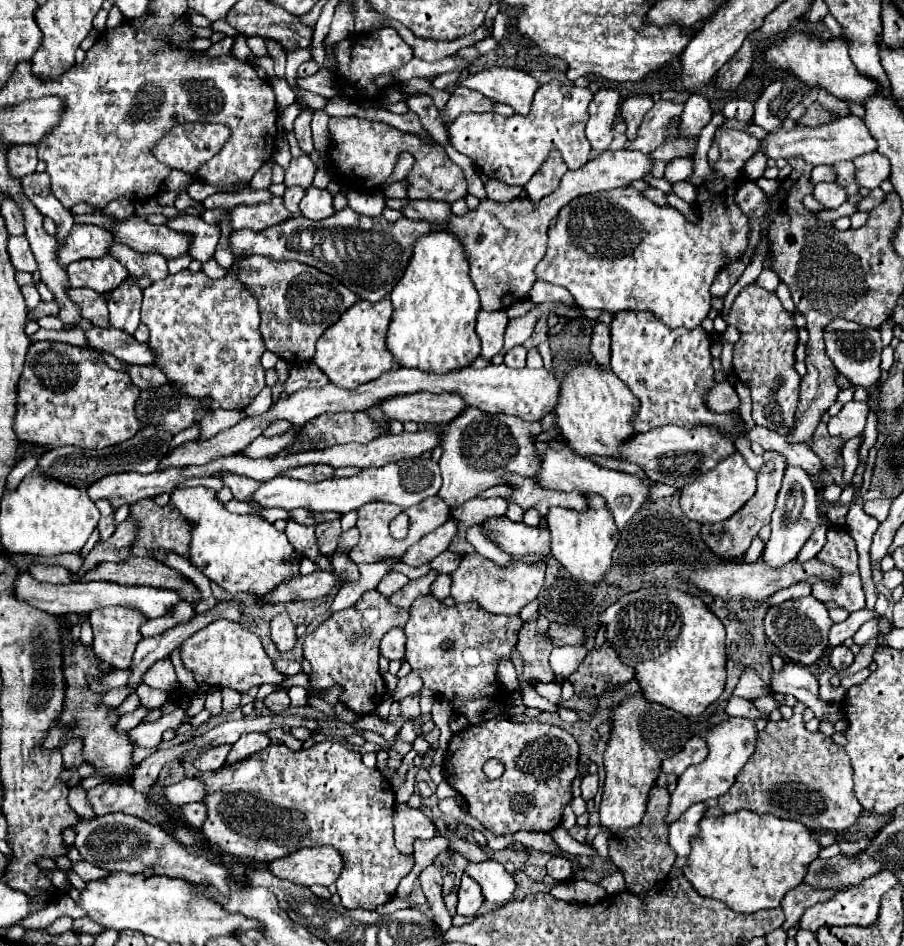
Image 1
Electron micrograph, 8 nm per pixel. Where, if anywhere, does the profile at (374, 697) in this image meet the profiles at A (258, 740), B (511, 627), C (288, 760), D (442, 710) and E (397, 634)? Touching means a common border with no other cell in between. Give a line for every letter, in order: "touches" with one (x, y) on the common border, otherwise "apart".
A: apart
B: touches (407, 619)
C: apart
D: apart
E: touches (384, 635)

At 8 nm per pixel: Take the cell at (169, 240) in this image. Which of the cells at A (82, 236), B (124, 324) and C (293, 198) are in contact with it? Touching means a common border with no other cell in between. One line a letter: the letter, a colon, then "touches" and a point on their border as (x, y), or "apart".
A: touches (114, 236)
B: apart
C: apart

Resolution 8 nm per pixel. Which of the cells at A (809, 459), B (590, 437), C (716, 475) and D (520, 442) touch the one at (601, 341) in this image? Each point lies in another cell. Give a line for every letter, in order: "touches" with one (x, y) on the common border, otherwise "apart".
A: touches (610, 345)
B: touches (599, 364)
C: apart
D: apart

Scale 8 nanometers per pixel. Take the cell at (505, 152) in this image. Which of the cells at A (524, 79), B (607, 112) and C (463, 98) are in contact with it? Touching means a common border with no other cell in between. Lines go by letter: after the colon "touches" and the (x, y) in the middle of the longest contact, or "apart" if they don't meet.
A: touches (531, 105)
B: touches (586, 123)
C: touches (472, 112)

